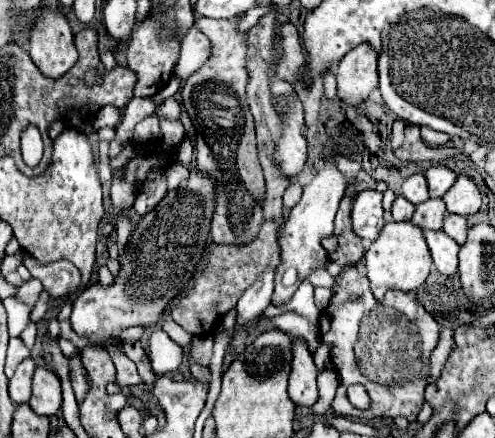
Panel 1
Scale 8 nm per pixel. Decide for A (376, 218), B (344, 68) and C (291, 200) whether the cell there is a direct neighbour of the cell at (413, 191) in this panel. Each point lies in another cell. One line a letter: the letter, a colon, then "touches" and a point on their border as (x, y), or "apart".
A: apart
B: apart
C: apart

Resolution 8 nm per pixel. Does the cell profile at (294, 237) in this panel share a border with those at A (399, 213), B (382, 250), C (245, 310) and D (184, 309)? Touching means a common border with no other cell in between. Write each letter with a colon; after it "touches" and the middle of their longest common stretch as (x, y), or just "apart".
A: apart
B: apart
C: touches (273, 285)
D: touches (278, 248)

